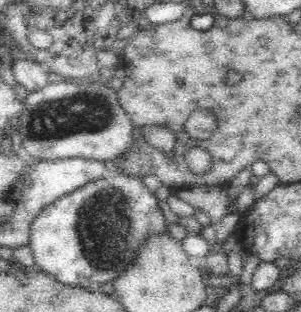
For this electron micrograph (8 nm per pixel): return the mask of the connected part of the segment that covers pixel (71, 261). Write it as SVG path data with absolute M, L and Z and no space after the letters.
M119 174L115 178L101 178L82 188L60 197L46 206L31 222L30 236L27 238L34 257L34 268L45 272L53 279L67 286L89 287L93 282L112 282L135 258L137 246L150 235L166 232L165 218L157 206L157 198L146 188L139 178Z

